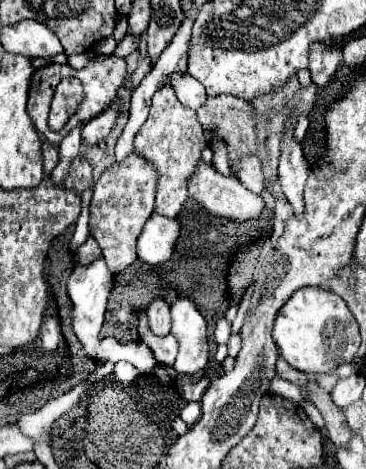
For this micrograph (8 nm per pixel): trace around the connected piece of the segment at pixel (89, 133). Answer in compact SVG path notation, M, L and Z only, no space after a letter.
M114 99L110 103L110 107L106 109L106 113L90 119L88 123L84 123L82 127L82 141L86 147L90 145L98 145L102 139L106 139L112 131L112 127L116 125L116 109L118 109L118 99Z

